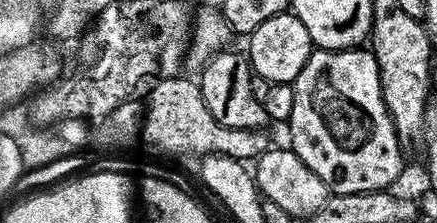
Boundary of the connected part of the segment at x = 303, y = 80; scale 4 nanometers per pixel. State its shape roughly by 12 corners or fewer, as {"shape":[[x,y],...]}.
{"shape":[[311,51],[288,144],[335,196],[404,153],[373,51]]}

